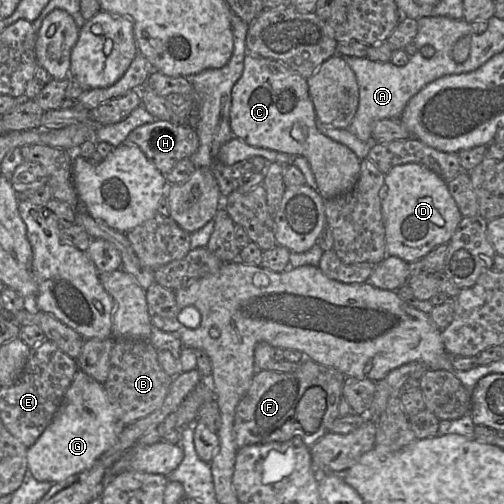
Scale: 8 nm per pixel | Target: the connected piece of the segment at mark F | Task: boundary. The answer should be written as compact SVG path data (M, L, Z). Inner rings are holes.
M304 358L292 372L257 370L250 388L240 400L234 418L235 441L238 449L253 444L287 442L294 436L302 437L303 442L313 446L325 436L339 415L339 404L343 396L346 376L332 367L327 367ZM314 386L324 389L327 395L327 408L320 427L313 433L305 433L296 420L296 409L305 392Z

